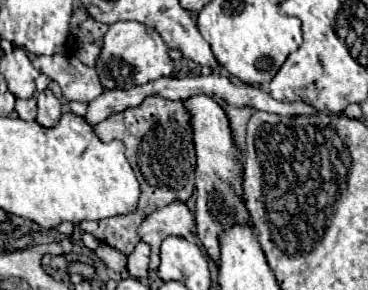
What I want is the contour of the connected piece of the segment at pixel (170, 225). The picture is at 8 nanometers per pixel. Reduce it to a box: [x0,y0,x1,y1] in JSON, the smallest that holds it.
[138,201,196,271]

